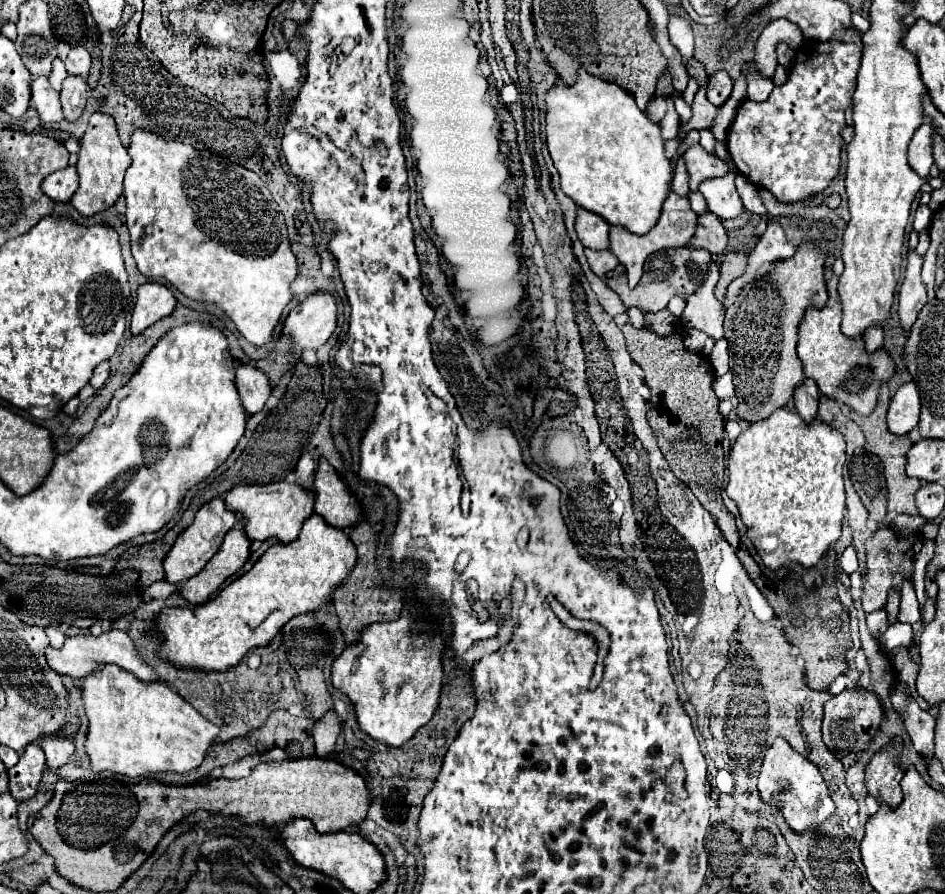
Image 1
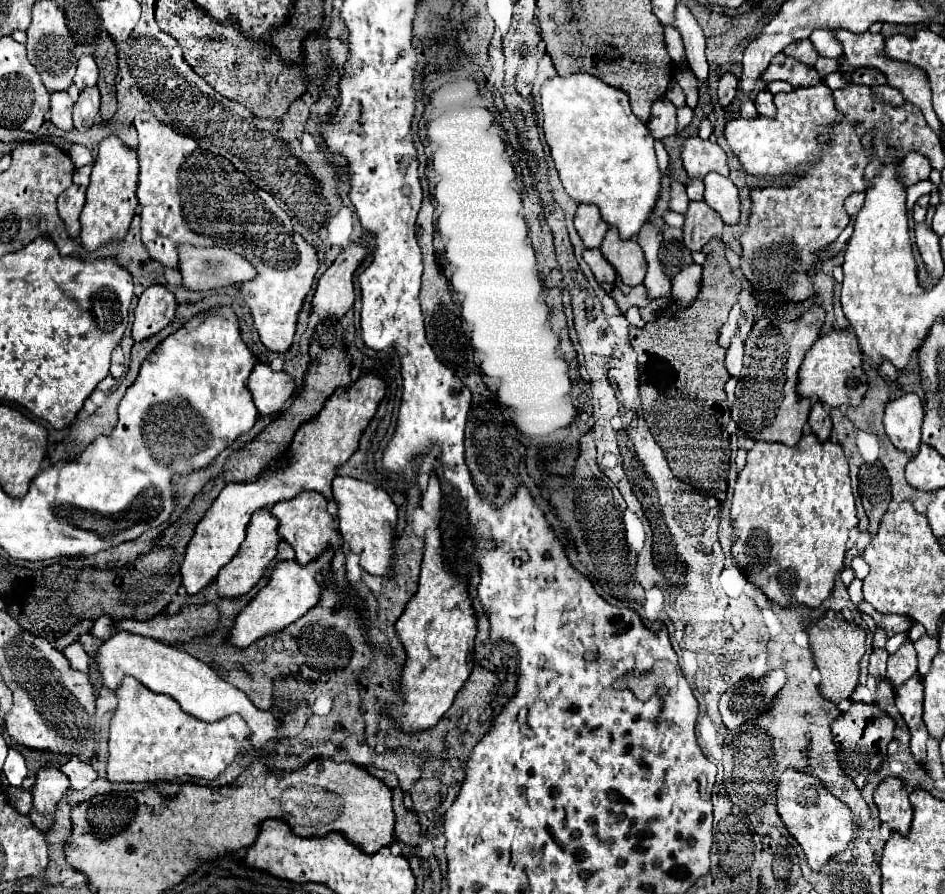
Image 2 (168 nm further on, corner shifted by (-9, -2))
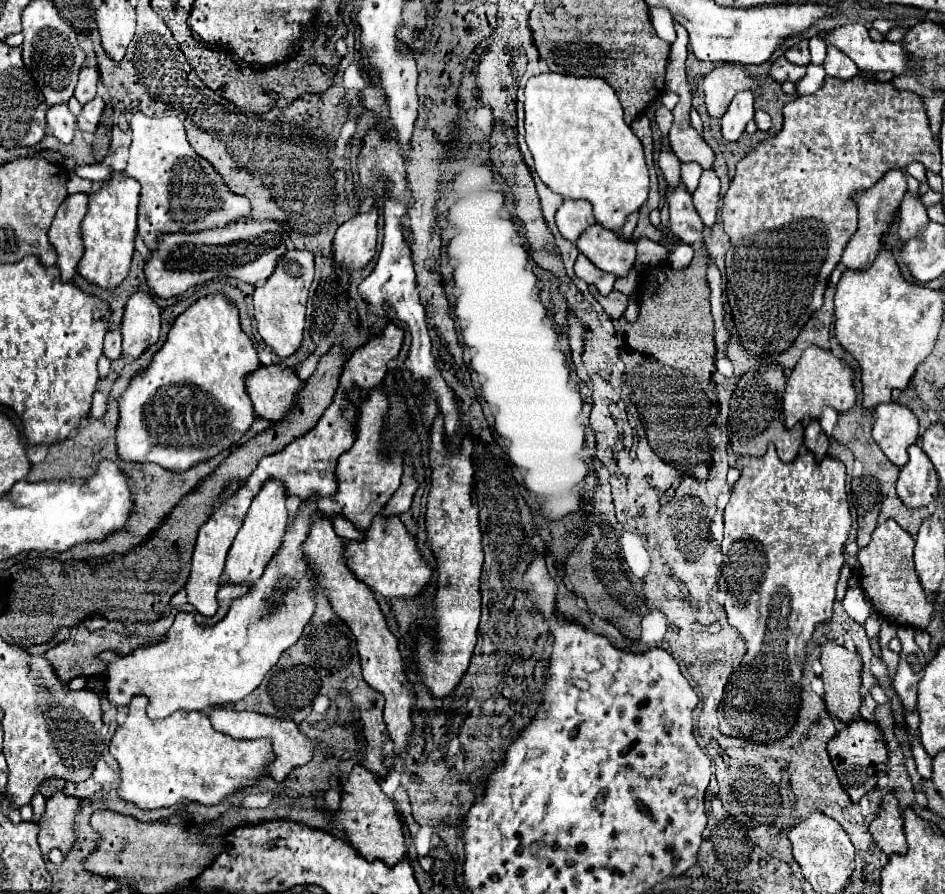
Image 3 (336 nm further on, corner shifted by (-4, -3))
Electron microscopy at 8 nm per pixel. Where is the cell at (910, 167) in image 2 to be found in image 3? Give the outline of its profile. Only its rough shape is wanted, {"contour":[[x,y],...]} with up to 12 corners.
{"contour":[[892,168],[852,196],[858,230],[842,264],[866,270],[882,248],[888,222],[908,190]]}

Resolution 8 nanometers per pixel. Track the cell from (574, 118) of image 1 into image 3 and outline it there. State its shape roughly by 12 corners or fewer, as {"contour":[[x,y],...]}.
{"contour":[[602,78],[524,94],[540,180],[618,234],[648,198],[642,142]]}

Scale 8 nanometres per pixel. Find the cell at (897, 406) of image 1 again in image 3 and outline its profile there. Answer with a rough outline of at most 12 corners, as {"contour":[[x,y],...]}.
{"contour":[[896,402],[876,406],[872,438],[902,468],[918,418]]}

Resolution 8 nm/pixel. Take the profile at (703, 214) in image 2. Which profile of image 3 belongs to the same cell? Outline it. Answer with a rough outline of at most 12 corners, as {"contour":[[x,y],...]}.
{"contour":[[682,184],[666,194],[670,228],[686,244],[702,240],[702,218]]}

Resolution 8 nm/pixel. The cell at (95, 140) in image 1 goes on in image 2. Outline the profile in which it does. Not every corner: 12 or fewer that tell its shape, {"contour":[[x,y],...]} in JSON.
{"contour":[[111,135],[99,145],[81,243],[125,239],[139,205],[137,153]]}

